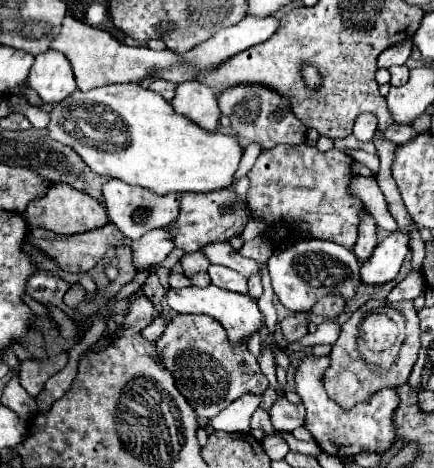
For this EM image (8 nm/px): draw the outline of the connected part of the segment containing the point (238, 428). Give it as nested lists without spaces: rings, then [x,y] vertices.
[[[245,395],[233,401],[229,407],[225,407],[217,417],[209,421],[209,427],[216,431],[225,431],[227,433],[249,433],[249,421],[255,413],[255,409],[261,405],[263,395]]]

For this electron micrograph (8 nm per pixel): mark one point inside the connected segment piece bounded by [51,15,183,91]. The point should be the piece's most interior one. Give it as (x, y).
(97, 58)

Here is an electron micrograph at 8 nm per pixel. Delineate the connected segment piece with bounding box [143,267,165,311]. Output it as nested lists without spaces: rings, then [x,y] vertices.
[[[149,267],[149,269],[145,269],[147,271],[147,279],[145,279],[145,283],[143,283],[143,293],[145,293],[145,297],[149,297],[155,305],[157,305],[157,309],[161,311],[161,303],[163,303],[163,297],[165,297],[165,289],[161,287],[161,283],[159,283],[159,277],[157,277],[157,273],[155,273],[155,267]]]

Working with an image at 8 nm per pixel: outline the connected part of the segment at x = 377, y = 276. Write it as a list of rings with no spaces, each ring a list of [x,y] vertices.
[[[397,229],[393,235],[385,237],[369,257],[371,261],[363,263],[361,279],[363,283],[387,283],[397,277],[407,253],[409,253],[411,235],[407,229]]]

